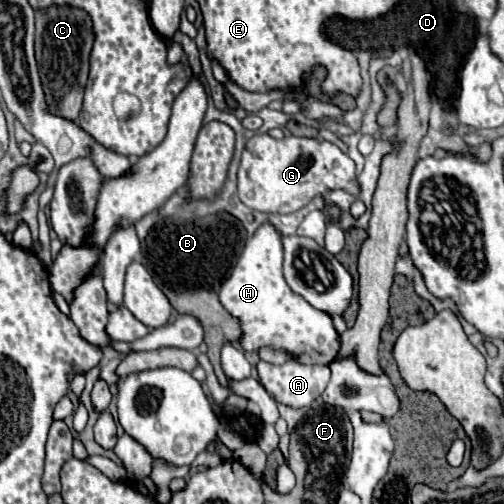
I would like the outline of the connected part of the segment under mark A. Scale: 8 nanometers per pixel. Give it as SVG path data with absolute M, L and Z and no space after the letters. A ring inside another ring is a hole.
M290 359L282 365L258 361L258 379L262 387L282 405L300 409L310 407L326 389L330 381L328 365L302 365Z

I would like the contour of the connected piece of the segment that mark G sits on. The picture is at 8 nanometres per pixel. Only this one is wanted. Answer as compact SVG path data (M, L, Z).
M268 133L254 135L252 139L248 139L238 169L238 195L246 207L264 213L294 213L302 209L306 203L310 203L314 197L326 195L328 191L334 189L344 189L354 197L358 197L360 193L354 161L332 141L314 139L314 137L296 137L296 135L286 135L284 139L276 141Z

